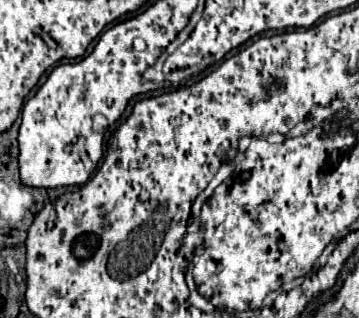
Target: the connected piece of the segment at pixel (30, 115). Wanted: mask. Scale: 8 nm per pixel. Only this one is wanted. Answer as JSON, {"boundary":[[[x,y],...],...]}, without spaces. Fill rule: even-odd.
{"boundary":[[[118,23],[110,29],[106,29],[96,47],[92,49],[90,55],[86,55],[82,61],[78,63],[64,63],[52,69],[52,73],[48,75],[46,83],[36,91],[36,95],[26,101],[24,109],[22,109],[22,123],[20,123],[20,131],[18,131],[18,145],[20,145],[20,155],[18,155],[18,165],[20,165],[20,181],[22,185],[28,187],[66,187],[66,185],[84,185],[88,181],[88,177],[92,175],[94,167],[98,165],[98,161],[102,159],[102,133],[94,133],[92,131],[92,117],[96,113],[102,113],[108,121],[118,121],[120,115],[124,113],[128,101],[140,93],[148,93],[152,91],[154,83],[142,83],[136,81],[140,79],[136,75],[136,49],[132,47],[120,47],[118,41],[122,41],[122,27],[126,23]],[[78,137],[86,139],[86,159],[92,163],[88,165],[88,169],[84,169],[84,159],[70,151],[68,145],[72,145]]]}

